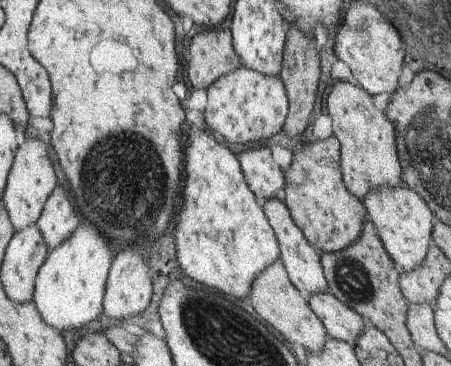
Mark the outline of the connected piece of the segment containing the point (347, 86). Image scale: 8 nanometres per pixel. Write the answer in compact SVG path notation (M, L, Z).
M338 82L330 92L326 107L327 112L333 121L334 135L341 144L341 169L343 170L343 180L347 185L348 190L363 199L368 192L374 192L383 186L396 186L404 185L404 172L403 166L399 165L398 154L396 153L396 128L387 118L386 112L380 112L374 104L372 94L364 91L359 85L352 84L352 82Z

